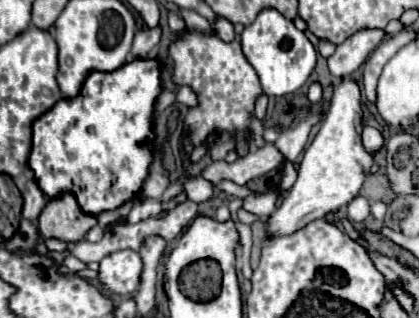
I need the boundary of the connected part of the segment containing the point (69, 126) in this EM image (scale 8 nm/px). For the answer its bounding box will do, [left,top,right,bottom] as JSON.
[29,60,161,214]

